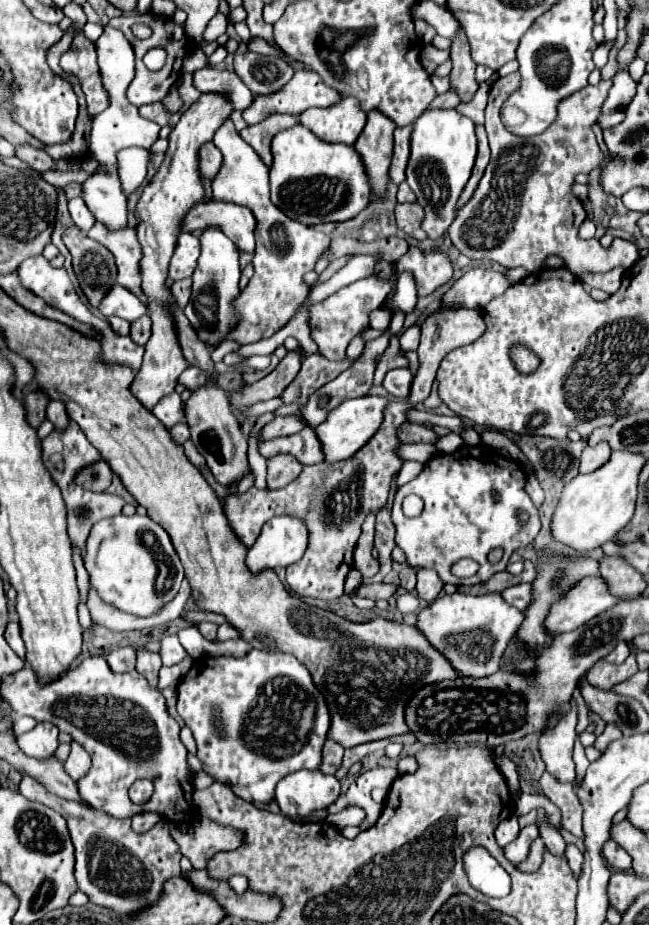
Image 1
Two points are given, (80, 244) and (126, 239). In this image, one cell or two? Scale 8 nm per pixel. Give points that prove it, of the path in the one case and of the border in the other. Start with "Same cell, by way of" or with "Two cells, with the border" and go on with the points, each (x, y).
Two cells, with the border (86, 233), (89, 238), (100, 242), (111, 252), (116, 264), (116, 283)

